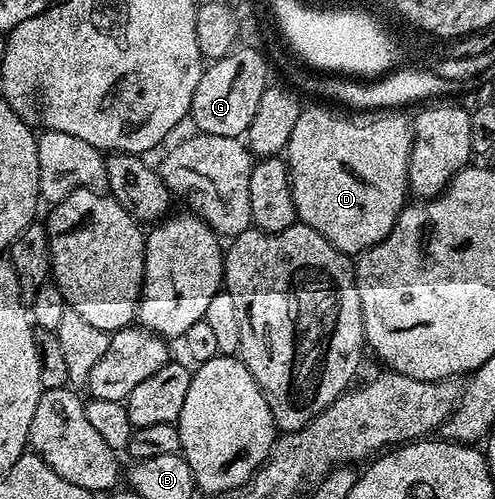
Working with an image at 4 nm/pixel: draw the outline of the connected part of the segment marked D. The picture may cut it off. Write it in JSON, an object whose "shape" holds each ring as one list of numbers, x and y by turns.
{"shape":[[328,105,308,106,301,110,298,122,294,125,293,132,290,133,290,141,286,148,286,162,292,186,292,196,294,197,296,218,299,222,310,225,310,229,322,233,322,237,326,237,326,241,330,241,330,245,334,245,334,249,338,249,342,254,349,257,359,257,368,252,371,247,378,246,391,233,401,211,406,206,404,198,409,198,410,195,408,166,410,165,410,149,412,148,412,123,409,120,404,120,400,116,403,114,400,113,349,113,343,109,333,109]]}

